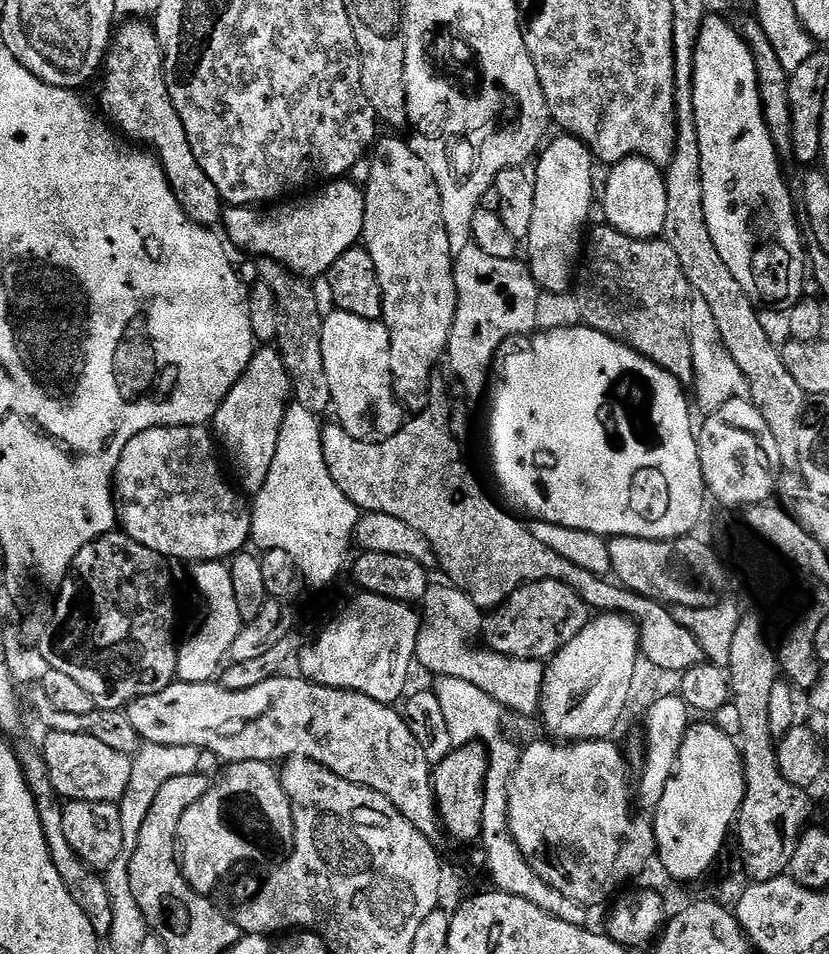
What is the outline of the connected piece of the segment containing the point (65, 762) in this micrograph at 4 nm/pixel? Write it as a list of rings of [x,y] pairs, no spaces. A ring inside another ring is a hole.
[[[49,731],[42,740],[42,745],[42,755],[57,797],[68,802],[81,800],[107,804],[123,800],[126,786],[130,786],[132,769],[131,759],[126,754],[119,753],[113,747],[106,746],[86,734]]]

